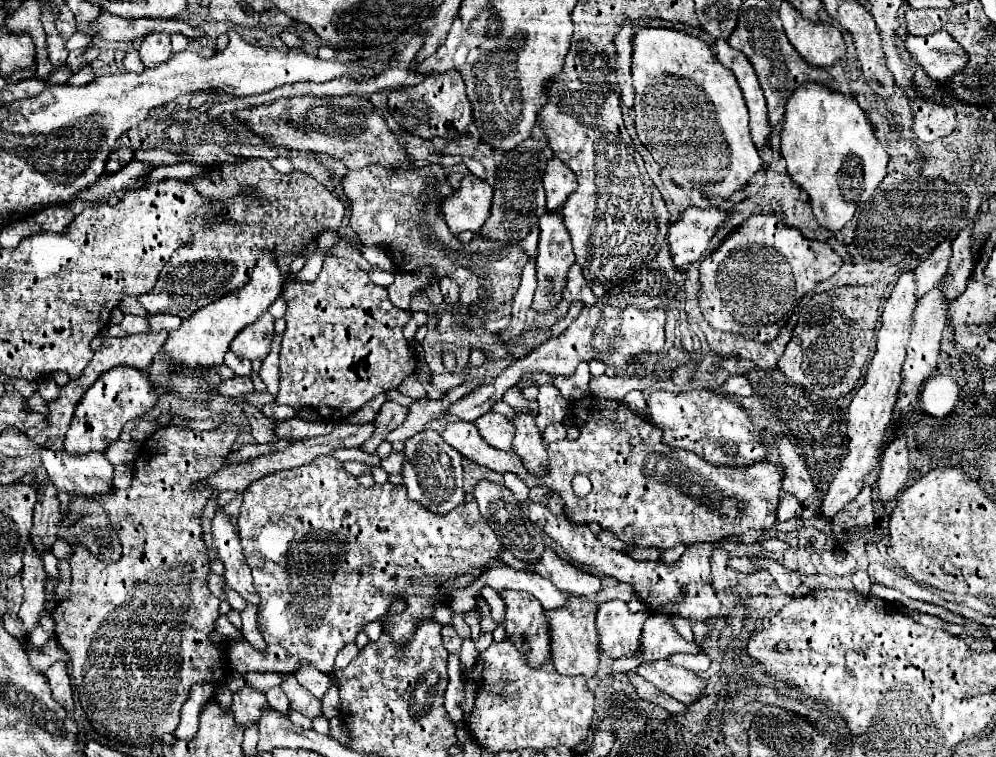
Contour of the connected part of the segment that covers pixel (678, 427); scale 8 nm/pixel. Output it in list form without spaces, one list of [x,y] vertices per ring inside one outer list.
[[[695,388],[685,394],[655,390],[647,398],[647,410],[651,412],[651,420],[663,430],[665,444],[691,450],[711,464],[749,466],[755,460],[763,460],[767,454],[767,448],[759,440],[759,434],[753,430],[743,408],[725,396],[713,394],[711,390]]]

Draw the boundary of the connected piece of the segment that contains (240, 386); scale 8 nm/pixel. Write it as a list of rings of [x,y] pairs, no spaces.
[[[235,376],[235,378],[229,378],[229,380],[223,380],[219,384],[219,392],[227,398],[231,396],[241,396],[241,394],[247,394],[253,390],[253,384],[249,380],[249,376]]]

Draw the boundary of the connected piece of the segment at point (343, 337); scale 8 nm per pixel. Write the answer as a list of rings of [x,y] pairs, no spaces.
[[[329,256],[323,262],[323,270],[315,282],[291,280],[295,274],[287,272],[283,284],[283,298],[287,304],[285,322],[287,330],[281,340],[279,360],[281,360],[281,386],[275,398],[277,404],[287,404],[293,408],[313,408],[325,420],[347,418],[367,404],[377,394],[397,388],[405,376],[413,374],[417,360],[407,348],[403,338],[403,326],[407,324],[407,314],[411,310],[397,308],[387,294],[387,288],[377,286],[369,280],[369,274],[361,270],[349,258]]]

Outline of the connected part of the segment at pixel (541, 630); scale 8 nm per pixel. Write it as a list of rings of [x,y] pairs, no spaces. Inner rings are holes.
[[[503,590],[499,592],[503,602],[505,602],[505,628],[509,638],[513,640],[513,644],[521,644],[521,640],[525,638],[529,642],[529,664],[537,666],[543,664],[549,658],[549,626],[545,624],[543,618],[543,606],[539,604],[539,600],[529,594],[529,592],[517,592],[517,590]]]

